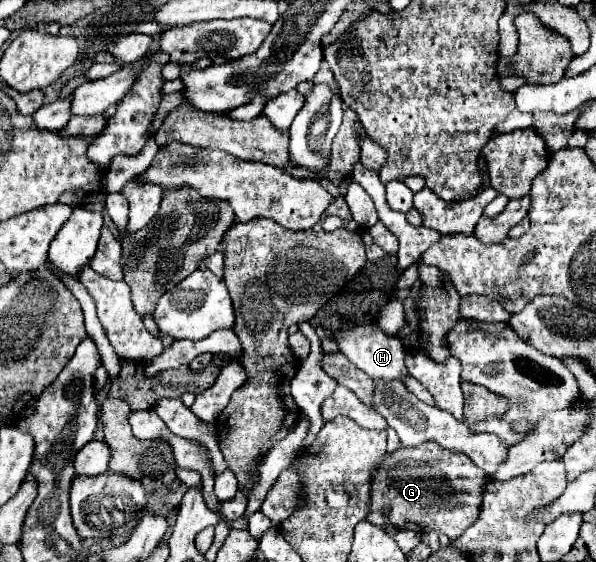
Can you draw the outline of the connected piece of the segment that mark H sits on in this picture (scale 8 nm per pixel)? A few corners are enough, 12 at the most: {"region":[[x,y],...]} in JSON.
{"region":[[376,325],[342,331],[340,351],[374,381],[406,383],[406,349]]}

